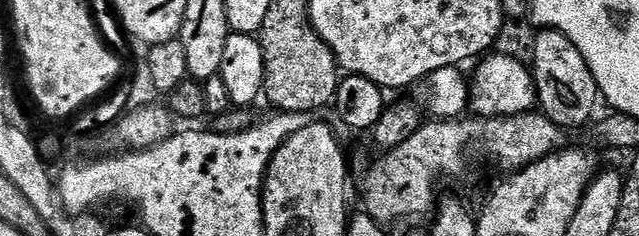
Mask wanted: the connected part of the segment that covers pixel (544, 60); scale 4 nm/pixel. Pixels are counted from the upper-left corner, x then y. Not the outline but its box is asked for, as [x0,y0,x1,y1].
[530,29,600,130]

